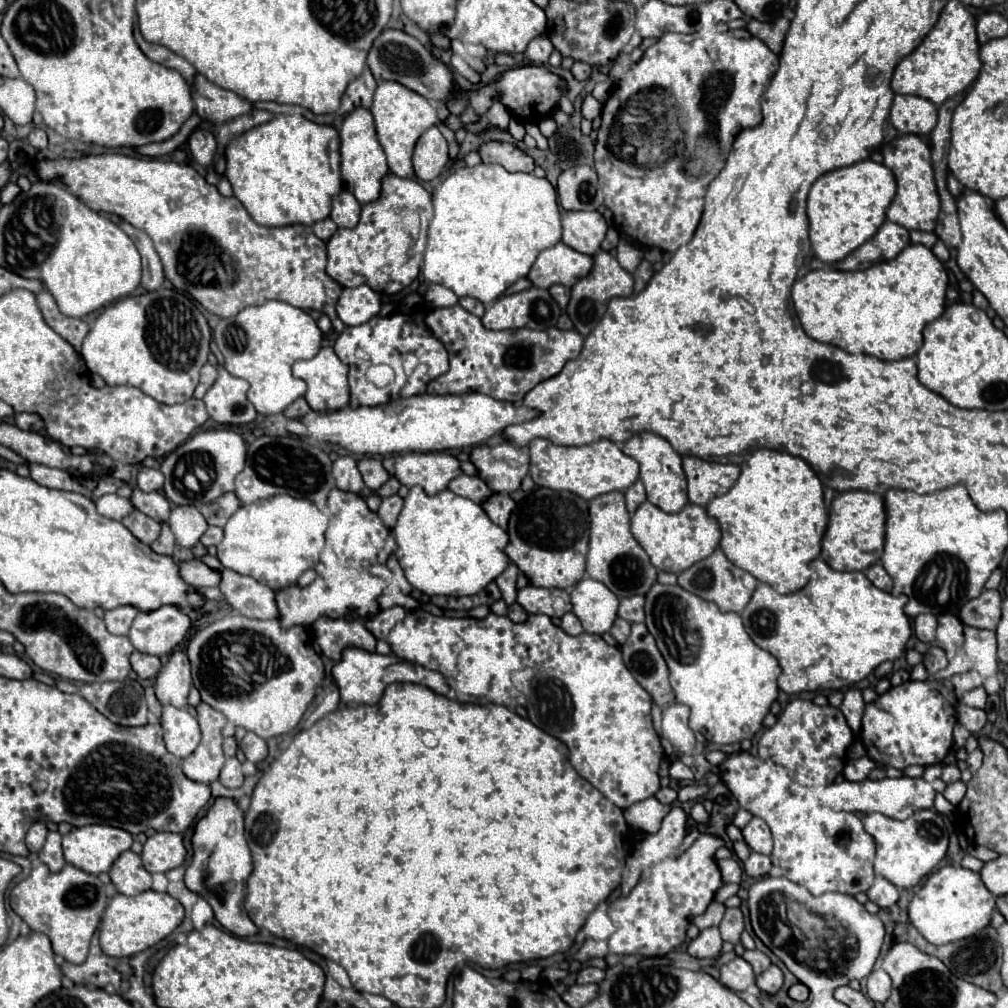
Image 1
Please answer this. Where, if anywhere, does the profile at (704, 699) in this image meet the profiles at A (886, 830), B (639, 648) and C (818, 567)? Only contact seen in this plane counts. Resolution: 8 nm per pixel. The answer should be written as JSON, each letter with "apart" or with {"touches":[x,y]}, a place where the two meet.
{"A":"apart","B":{"touches":[663,659]},"C":{"touches":[763,649]}}

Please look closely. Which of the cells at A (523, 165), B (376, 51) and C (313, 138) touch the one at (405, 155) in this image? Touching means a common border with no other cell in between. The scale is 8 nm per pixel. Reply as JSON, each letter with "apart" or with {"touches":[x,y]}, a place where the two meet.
{"A":"apart","B":{"touches":[409,89]},"C":"apart"}

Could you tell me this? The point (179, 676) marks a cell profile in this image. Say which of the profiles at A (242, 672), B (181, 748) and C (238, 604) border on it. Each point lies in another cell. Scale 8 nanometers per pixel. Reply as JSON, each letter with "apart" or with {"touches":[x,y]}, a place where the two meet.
{"A":{"touches":[189,663]},"B":{"touches":[175,705]},"C":"apart"}

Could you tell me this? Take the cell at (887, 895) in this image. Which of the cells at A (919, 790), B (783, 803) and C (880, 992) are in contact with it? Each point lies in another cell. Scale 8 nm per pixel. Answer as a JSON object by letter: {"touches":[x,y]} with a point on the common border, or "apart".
{"A":"apart","B":{"touches":[871,884]},"C":"apart"}

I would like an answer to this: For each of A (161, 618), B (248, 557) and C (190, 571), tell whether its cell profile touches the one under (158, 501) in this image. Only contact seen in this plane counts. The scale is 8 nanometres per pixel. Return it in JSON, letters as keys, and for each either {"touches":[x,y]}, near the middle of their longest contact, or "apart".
{"A":"apart","B":"apart","C":"apart"}

